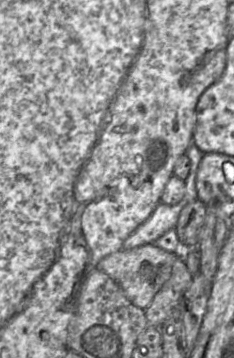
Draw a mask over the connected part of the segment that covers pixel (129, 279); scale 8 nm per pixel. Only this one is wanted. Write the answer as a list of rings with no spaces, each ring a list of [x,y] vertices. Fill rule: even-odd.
[[[146,244],[130,250],[121,249],[114,252],[104,257],[97,264],[96,269],[106,273],[118,283],[132,304],[145,310],[170,278],[172,267],[179,257],[178,254],[165,251],[155,244]]]

